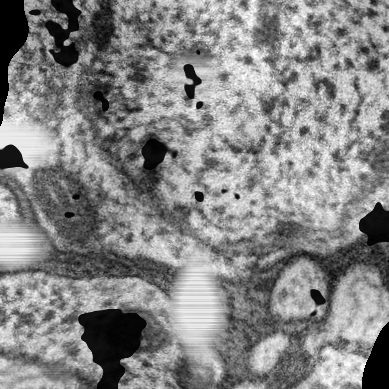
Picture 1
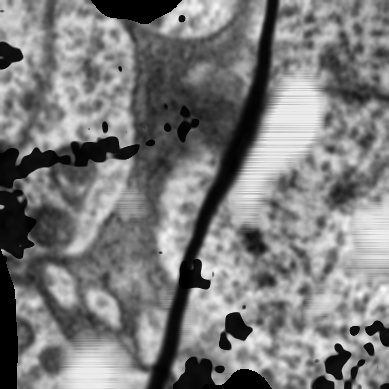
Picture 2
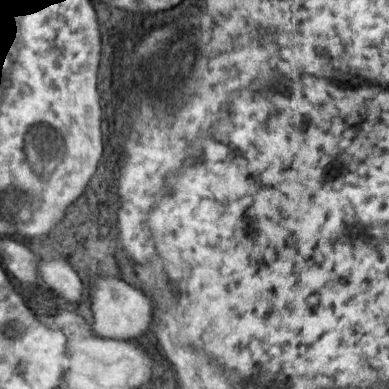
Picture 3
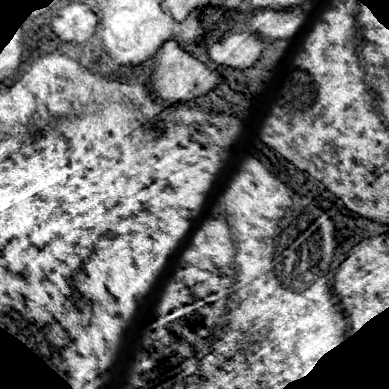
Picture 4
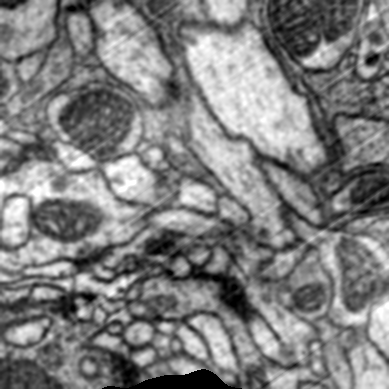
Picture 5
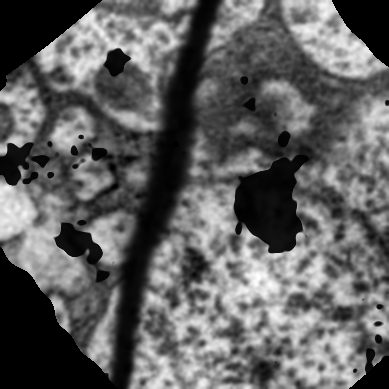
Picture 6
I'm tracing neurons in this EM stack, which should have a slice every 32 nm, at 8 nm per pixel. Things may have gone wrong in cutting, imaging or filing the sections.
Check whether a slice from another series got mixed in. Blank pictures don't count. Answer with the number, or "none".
5

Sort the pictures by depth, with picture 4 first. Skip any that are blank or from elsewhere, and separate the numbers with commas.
4, 1, 3, 2, 6

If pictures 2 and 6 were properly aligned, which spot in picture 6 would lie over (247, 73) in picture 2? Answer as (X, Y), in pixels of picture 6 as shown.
(313, 119)

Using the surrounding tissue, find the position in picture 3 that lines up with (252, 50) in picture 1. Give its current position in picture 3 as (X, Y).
(337, 219)

